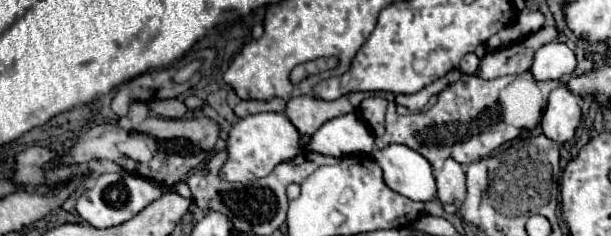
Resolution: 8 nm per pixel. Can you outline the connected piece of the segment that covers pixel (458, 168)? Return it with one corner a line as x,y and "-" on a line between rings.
447,159
443,169
437,171
437,199
441,203
461,205
465,201
465,169
455,159

